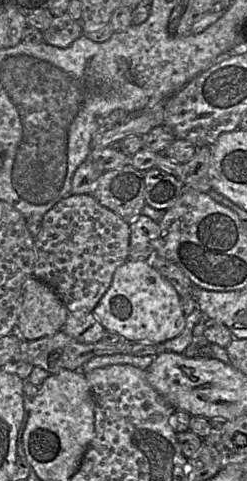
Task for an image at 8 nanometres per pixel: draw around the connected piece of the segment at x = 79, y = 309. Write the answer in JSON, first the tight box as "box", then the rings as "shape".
{"box":[33,194,130,314],"shape":[[[91,194],[71,195],[43,216],[43,228],[35,237],[33,276],[49,285],[69,314],[91,313],[109,289],[114,272],[129,260],[130,224],[103,206]]]}

